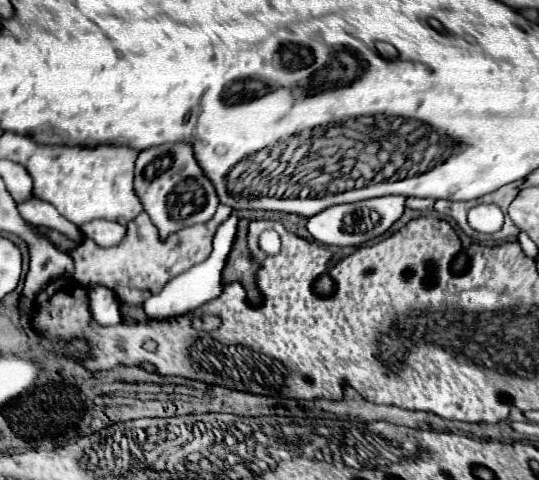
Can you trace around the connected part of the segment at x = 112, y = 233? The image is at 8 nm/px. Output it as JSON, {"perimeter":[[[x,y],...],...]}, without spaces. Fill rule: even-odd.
{"perimeter":[[[90,221],[90,223],[82,225],[80,229],[88,239],[98,243],[100,247],[118,245],[126,233],[126,227],[118,225],[116,221]]]}

